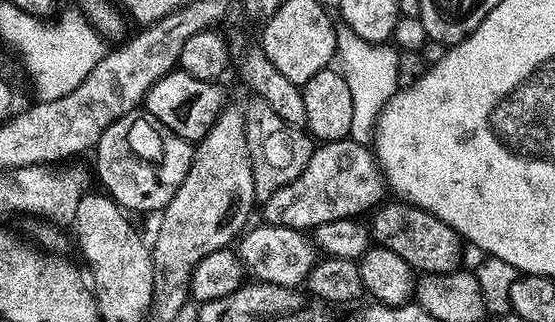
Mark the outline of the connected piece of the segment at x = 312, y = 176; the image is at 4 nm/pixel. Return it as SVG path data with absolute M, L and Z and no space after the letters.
M350 137L332 143L319 143L309 157L307 168L292 183L277 189L277 193L273 193L273 197L262 204L263 215L267 218L264 220L272 227L291 227L295 231L307 233L317 225L325 225L329 221L359 217L362 211L370 212L376 206L375 199L382 200L382 195L388 194L388 191L383 168L370 146L356 143Z

